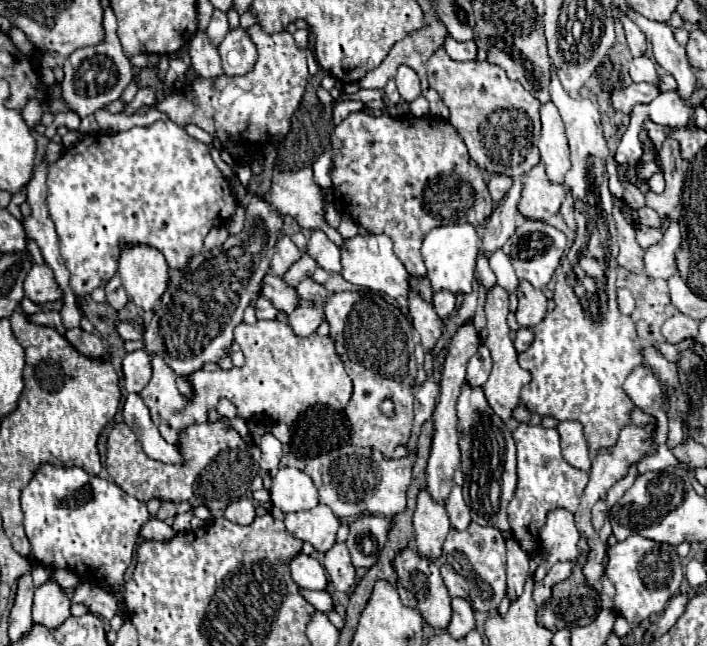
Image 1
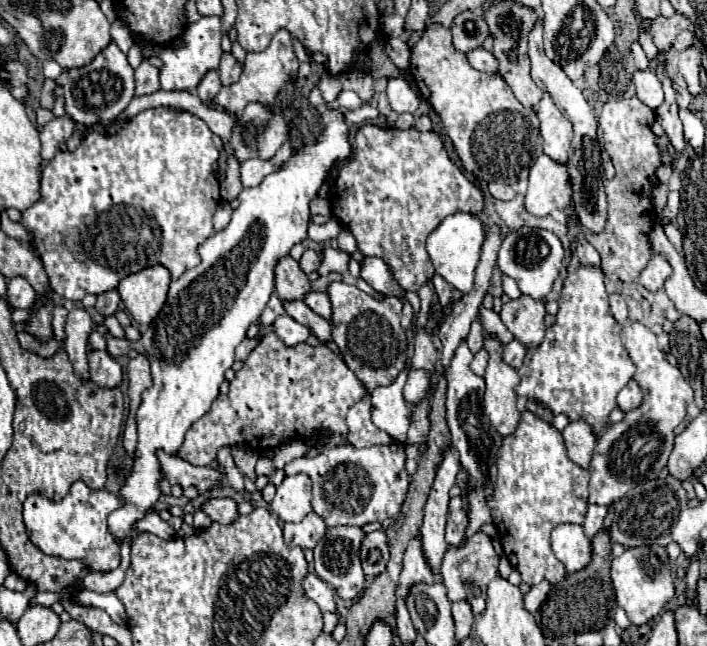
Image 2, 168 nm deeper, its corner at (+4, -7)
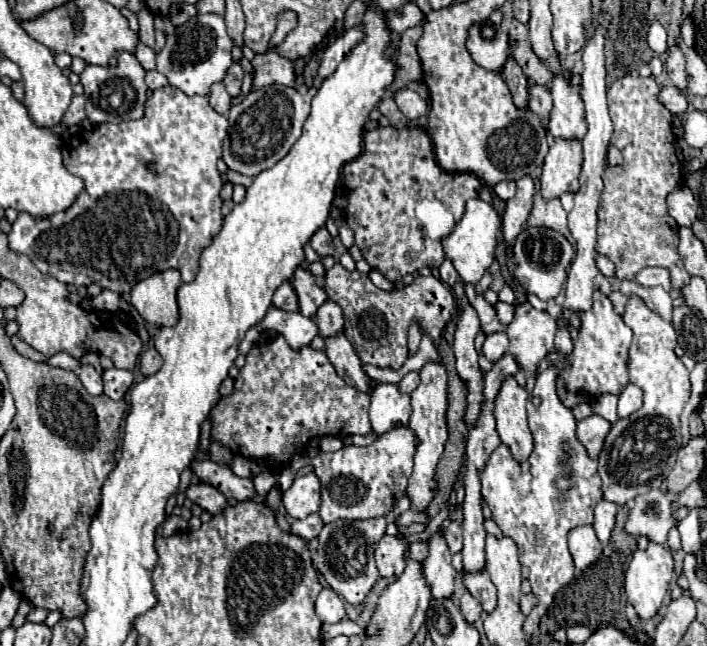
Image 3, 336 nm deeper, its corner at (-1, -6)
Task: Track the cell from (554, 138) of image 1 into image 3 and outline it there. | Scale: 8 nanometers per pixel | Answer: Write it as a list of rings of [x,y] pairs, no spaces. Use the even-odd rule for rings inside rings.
[[[573,73],[567,81],[563,75],[553,79],[551,85],[553,111],[549,121],[549,133],[553,137],[583,139],[587,133],[585,107],[581,99],[581,73]]]

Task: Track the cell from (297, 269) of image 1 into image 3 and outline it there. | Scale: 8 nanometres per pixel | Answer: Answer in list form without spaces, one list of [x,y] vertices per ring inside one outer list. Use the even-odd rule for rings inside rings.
[[[321,227],[315,231],[315,235],[311,237],[311,247],[321,255],[331,255],[333,253],[333,241],[331,241],[331,235],[327,231],[327,227]]]

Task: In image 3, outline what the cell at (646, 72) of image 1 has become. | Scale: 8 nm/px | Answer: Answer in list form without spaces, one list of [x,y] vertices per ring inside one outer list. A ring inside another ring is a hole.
[[[675,85],[671,87],[663,87],[659,93],[659,101],[673,113],[673,115],[683,115],[687,111],[687,97],[681,89],[677,89]]]

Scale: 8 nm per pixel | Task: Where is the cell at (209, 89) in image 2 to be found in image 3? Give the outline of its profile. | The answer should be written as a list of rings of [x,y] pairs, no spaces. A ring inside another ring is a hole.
[[[215,83],[215,85],[211,87],[209,105],[211,105],[217,113],[221,113],[221,115],[225,115],[225,113],[229,111],[229,107],[231,107],[231,97],[229,97],[229,93],[227,93],[227,89],[225,89],[223,83]]]

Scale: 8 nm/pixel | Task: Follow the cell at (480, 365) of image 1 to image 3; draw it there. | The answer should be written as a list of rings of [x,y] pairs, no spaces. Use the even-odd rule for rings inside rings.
[[[505,331],[487,335],[485,345],[483,345],[483,353],[485,353],[487,359],[499,361],[499,357],[503,357],[507,353],[507,349],[509,349],[509,339],[507,339],[507,333]]]

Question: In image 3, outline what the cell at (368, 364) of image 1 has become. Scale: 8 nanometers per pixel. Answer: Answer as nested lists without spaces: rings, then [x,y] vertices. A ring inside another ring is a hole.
[[[335,263],[325,273],[325,291],[327,295],[343,309],[345,317],[345,337],[355,347],[363,363],[375,367],[399,369],[407,359],[407,329],[411,323],[417,323],[425,335],[433,339],[435,345],[441,341],[441,331],[451,319],[455,307],[453,293],[433,275],[415,277],[411,285],[401,289],[383,291],[371,283],[365,273],[347,271],[341,263]]]

